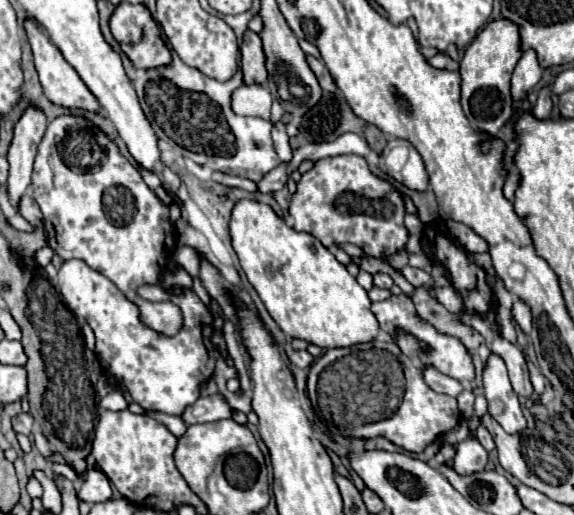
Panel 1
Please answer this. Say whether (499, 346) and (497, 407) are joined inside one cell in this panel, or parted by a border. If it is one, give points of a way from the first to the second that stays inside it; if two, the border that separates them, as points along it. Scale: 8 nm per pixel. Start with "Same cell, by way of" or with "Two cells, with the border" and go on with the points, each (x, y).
Two cells, with the border (491, 353), (496, 354), (496, 356), (499, 356), (504, 361), (512, 388), (522, 401)

